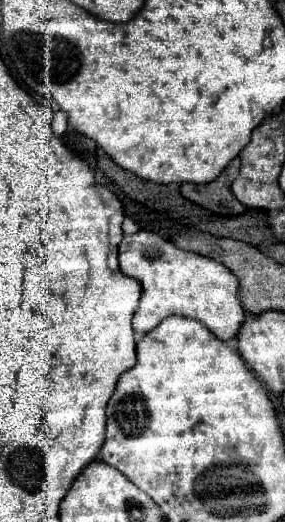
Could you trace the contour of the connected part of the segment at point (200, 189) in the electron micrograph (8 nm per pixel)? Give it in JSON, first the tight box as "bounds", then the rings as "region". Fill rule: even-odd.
{"bounds":[181,158,245,216],"region":[[[233,158],[229,162],[229,166],[209,184],[181,184],[181,194],[215,212],[215,214],[223,214],[223,216],[237,216],[241,212],[245,212],[245,206],[233,196],[231,192],[231,184],[233,178],[239,172],[239,158]]]}

